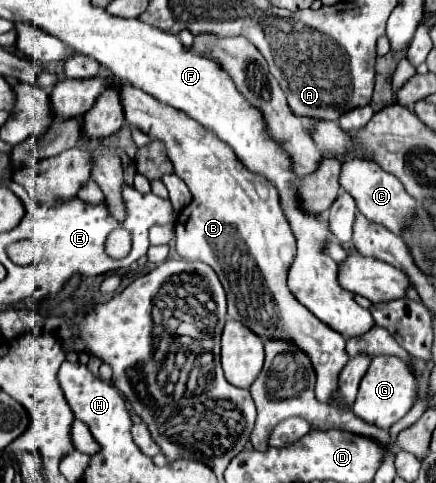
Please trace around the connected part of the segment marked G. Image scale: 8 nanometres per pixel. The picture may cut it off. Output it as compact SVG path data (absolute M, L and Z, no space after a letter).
M376 356L372 358L370 368L360 382L356 402L352 404L352 412L364 422L388 430L412 408L412 404L416 402L416 392L418 392L416 376L408 368L408 364L404 364L394 356Z

